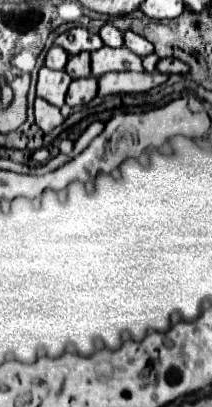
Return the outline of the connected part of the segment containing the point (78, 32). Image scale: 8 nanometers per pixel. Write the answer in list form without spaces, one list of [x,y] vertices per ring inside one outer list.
[[[75,26],[63,34],[57,36],[55,40],[63,50],[67,50],[71,56],[73,54],[79,54],[83,50],[87,52],[93,52],[93,50],[99,50],[103,46],[103,40],[99,38],[99,34],[91,34],[87,28],[83,26]]]

